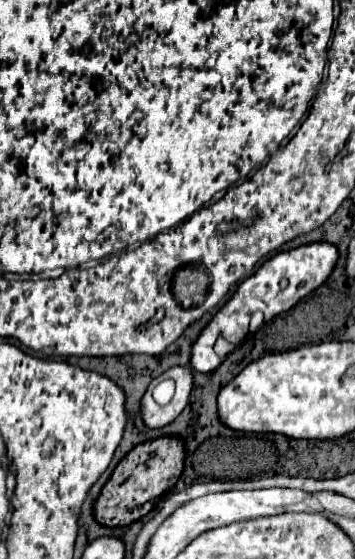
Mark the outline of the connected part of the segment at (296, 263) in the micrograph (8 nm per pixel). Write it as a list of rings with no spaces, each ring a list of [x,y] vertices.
[[[315,242],[315,244],[305,244],[287,252],[279,252],[267,262],[259,266],[259,270],[243,280],[235,294],[221,306],[219,312],[213,314],[213,318],[207,322],[207,326],[201,330],[197,340],[191,346],[191,358],[189,366],[195,372],[213,372],[223,360],[213,352],[213,344],[217,338],[225,338],[233,346],[237,346],[245,336],[247,336],[247,326],[251,320],[253,312],[263,312],[265,322],[269,322],[273,316],[291,310],[301,298],[311,294],[315,288],[319,288],[331,274],[333,266],[337,264],[337,248],[327,242]]]

